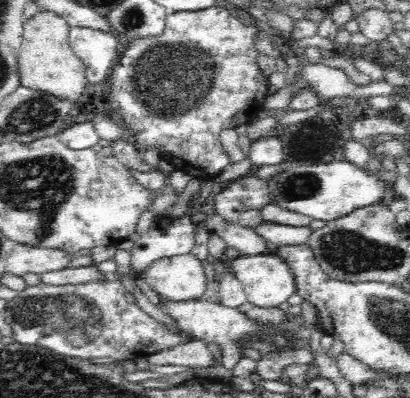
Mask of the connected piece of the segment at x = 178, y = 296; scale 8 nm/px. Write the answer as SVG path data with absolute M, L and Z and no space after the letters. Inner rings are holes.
M178 255L172 258L163 258L156 261L149 268L143 278L153 291L156 291L163 299L179 301L202 301L201 296L207 290L207 276L203 262L191 255Z

